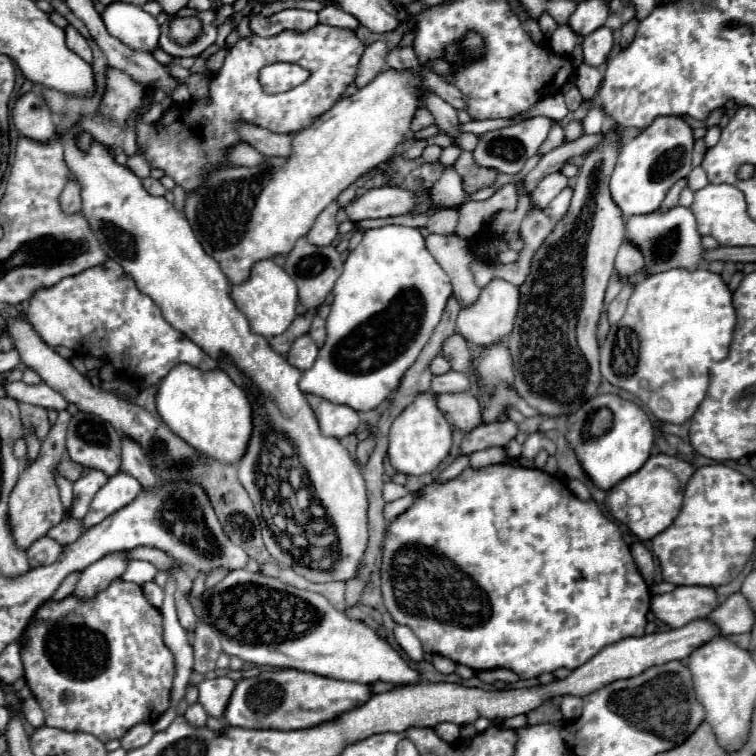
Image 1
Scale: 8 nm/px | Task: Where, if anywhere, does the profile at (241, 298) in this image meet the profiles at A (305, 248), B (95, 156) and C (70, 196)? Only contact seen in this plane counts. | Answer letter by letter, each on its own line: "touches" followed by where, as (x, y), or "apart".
A: touches (294, 282)
B: touches (244, 315)
C: apart

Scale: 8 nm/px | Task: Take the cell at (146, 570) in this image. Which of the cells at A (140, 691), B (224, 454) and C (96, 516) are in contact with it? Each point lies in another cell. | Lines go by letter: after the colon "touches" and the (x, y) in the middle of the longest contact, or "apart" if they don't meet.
A: touches (131, 581)
B: apart
C: apart

